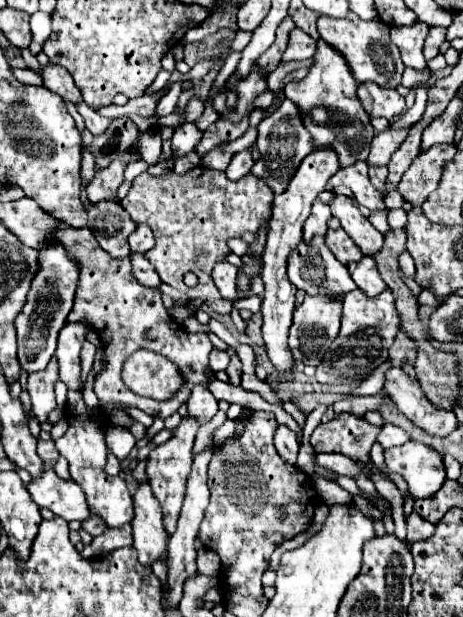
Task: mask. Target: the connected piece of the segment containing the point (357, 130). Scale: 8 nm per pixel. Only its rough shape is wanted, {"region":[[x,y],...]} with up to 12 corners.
{"region":[[318,40],[314,66],[284,94],[314,148],[334,148],[340,168],[362,160],[374,128],[342,54]]}

